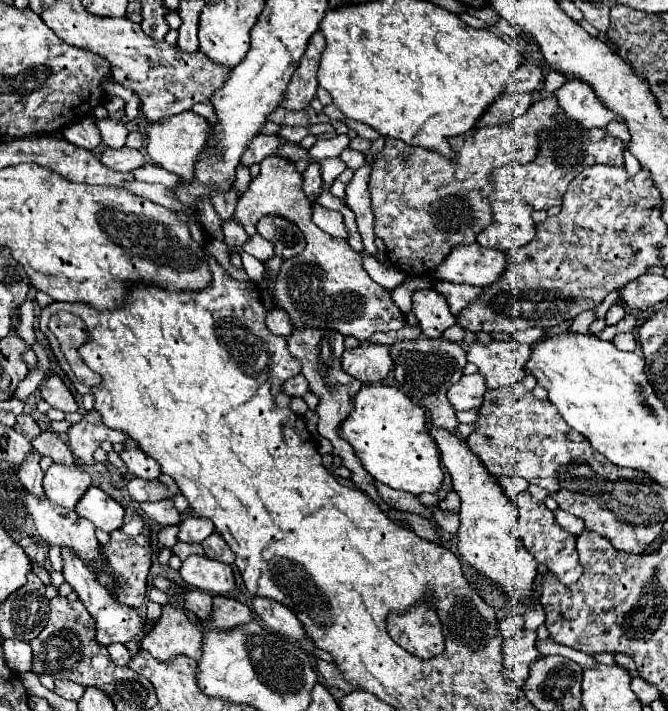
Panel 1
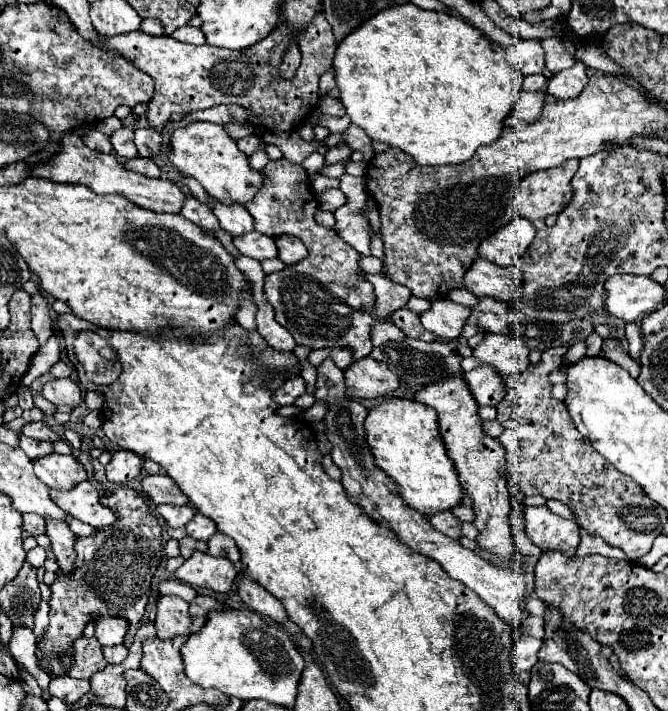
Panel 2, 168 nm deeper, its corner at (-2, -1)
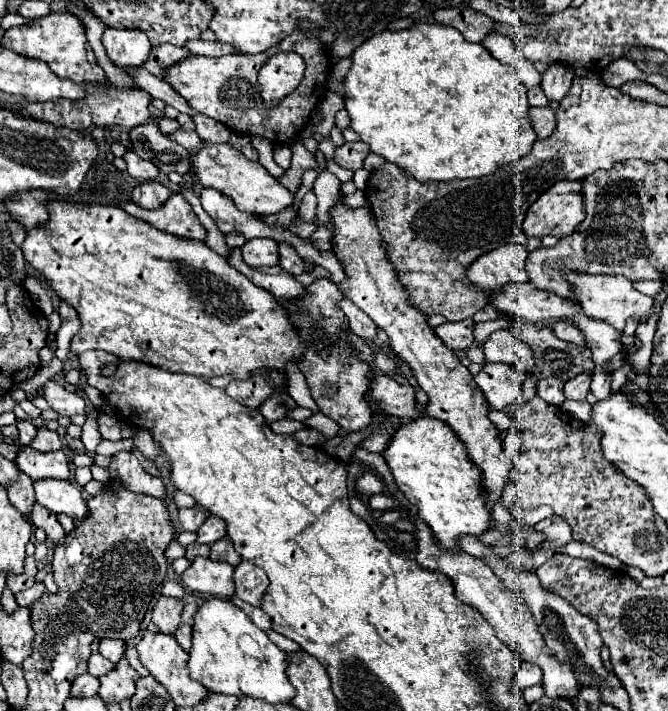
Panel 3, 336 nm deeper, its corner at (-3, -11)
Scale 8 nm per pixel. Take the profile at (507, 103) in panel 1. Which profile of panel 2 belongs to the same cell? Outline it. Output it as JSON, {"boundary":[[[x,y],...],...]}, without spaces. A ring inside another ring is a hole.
{"boundary":[[[520,91],[514,113],[508,117],[508,125],[528,125],[532,121],[538,121],[544,101],[546,101],[546,93],[542,91],[536,93]]]}

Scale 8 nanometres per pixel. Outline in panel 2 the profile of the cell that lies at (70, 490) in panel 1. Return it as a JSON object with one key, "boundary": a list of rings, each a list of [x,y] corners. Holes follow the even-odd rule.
{"boundary":[[[50,453],[40,461],[32,461],[32,465],[38,479],[52,489],[70,489],[86,479],[84,467],[72,455]]]}

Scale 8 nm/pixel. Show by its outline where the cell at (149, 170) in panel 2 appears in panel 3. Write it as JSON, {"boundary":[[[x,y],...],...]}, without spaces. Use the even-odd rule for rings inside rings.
{"boundary":[[[151,181],[151,183],[143,183],[139,189],[137,189],[137,185],[135,185],[133,191],[131,191],[131,197],[133,197],[133,201],[139,203],[141,207],[155,209],[155,207],[159,207],[161,203],[165,203],[165,199],[169,197],[169,189],[167,189],[163,183]]]}

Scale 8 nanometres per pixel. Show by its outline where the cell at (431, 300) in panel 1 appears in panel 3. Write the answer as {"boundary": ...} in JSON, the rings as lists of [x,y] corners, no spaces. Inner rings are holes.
{"boundary":[[[463,319],[463,321],[445,321],[439,327],[435,327],[435,335],[451,349],[451,351],[461,351],[469,349],[475,339],[473,339],[473,329],[475,321],[473,319]]]}

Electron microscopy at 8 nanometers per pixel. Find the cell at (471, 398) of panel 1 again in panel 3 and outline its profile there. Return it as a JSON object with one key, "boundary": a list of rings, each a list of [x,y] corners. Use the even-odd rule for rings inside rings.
{"boundary":[[[485,363],[475,375],[475,383],[483,391],[487,405],[497,411],[503,411],[519,399],[523,381],[525,373],[513,371],[507,363]]]}

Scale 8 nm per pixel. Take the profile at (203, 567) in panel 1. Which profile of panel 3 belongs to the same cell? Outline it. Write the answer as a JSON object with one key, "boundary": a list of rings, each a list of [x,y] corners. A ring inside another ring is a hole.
{"boundary":[[[197,557],[189,565],[189,569],[183,571],[181,579],[187,589],[197,591],[197,593],[207,593],[221,599],[229,599],[235,593],[233,567],[229,563]]]}

